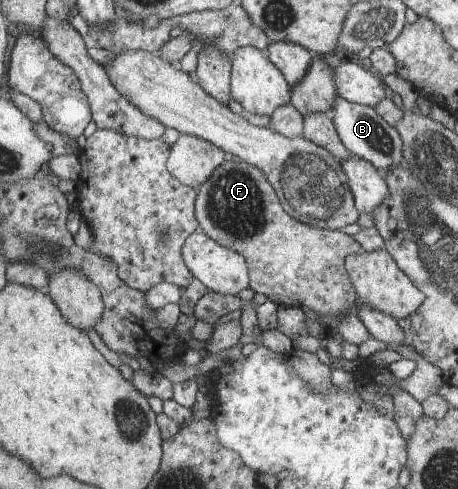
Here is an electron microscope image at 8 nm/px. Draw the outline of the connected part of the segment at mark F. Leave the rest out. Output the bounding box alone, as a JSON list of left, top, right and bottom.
[195,158,362,317]

